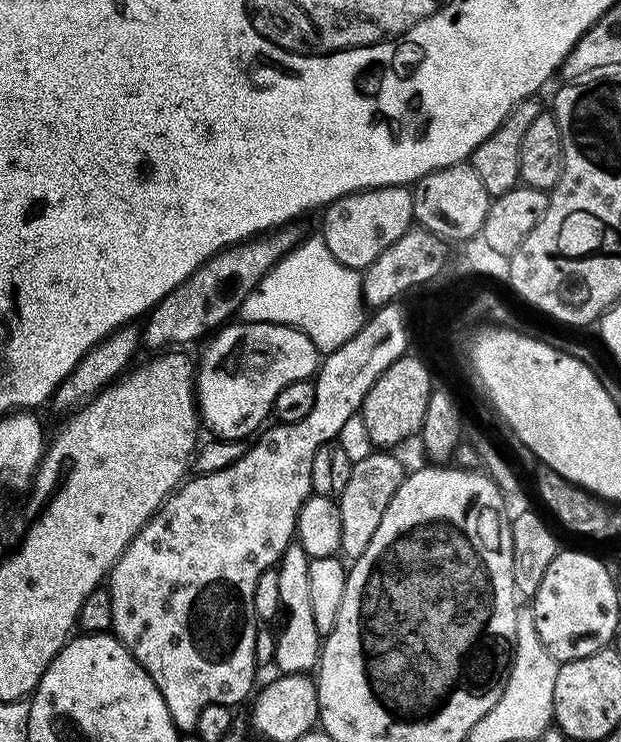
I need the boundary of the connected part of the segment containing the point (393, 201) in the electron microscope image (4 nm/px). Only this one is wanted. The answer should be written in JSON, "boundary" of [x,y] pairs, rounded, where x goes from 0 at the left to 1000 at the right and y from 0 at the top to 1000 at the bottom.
{"boundary":[[[655,252],[597,253],[552,264],[520,282],[522,311],[519,319],[538,349],[552,360],[585,364],[597,358],[647,315],[665,306],[663,260]]]}

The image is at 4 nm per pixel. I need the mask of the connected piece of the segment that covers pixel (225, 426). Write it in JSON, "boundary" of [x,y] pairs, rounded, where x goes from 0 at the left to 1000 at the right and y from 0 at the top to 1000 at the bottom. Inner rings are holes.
{"boundary":[[[369,434],[359,438],[329,466],[322,474],[322,485],[319,480],[319,489],[312,496],[316,547],[327,575],[337,577],[343,589],[357,593],[391,594],[393,588],[403,586],[406,581],[411,584],[420,575],[417,571],[440,559],[438,549],[448,531],[469,516],[501,513],[519,484],[519,476],[501,456],[467,438]]]}

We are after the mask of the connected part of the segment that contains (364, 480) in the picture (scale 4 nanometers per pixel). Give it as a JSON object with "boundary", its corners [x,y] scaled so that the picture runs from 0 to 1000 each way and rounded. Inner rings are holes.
{"boundary":[[[602,606],[589,617],[568,624],[557,660],[551,660],[544,671],[551,698],[546,748],[556,756],[565,757],[589,747],[589,736],[596,736],[596,725],[602,725],[615,704],[615,693],[622,693],[622,682],[628,682],[628,671],[634,671],[641,655],[651,648],[654,629],[641,616],[631,613],[638,612],[625,606]]]}

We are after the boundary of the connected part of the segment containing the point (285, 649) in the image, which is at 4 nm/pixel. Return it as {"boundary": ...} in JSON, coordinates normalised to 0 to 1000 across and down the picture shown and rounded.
{"boundary":[[[465,736],[451,751],[451,759],[443,767],[444,771],[444,798],[451,802],[451,814],[457,818],[457,825],[464,832],[459,833],[457,846],[443,858],[443,899],[451,899],[449,904],[457,908],[496,908],[510,899],[519,872],[519,858],[512,854],[512,844],[506,844],[506,821],[499,817],[499,768],[496,767],[496,748],[480,736]]]}

